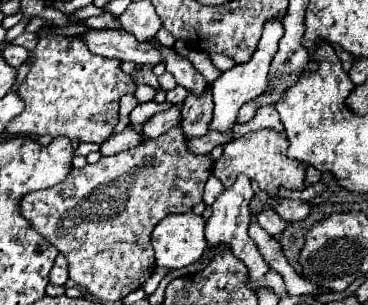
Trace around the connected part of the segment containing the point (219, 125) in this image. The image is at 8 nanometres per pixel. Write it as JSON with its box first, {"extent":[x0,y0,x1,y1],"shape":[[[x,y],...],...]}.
{"extent":[209,20,283,132],"shape":[[[267,20],[265,28],[263,28],[263,36],[259,40],[259,48],[257,52],[253,54],[253,58],[245,64],[237,64],[233,66],[231,70],[225,70],[219,74],[219,78],[211,84],[211,92],[213,92],[213,102],[215,102],[215,110],[213,110],[213,120],[211,120],[211,126],[209,130],[211,132],[229,132],[237,120],[237,112],[239,108],[259,96],[265,88],[267,88],[267,72],[269,72],[269,64],[271,64],[271,58],[273,54],[277,52],[277,42],[279,38],[283,36],[283,24],[281,20]]]}

